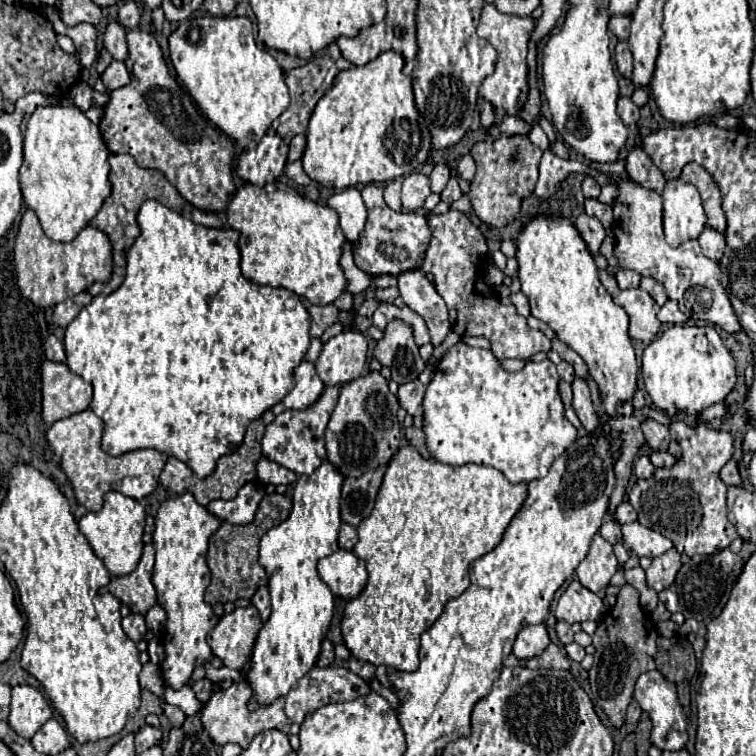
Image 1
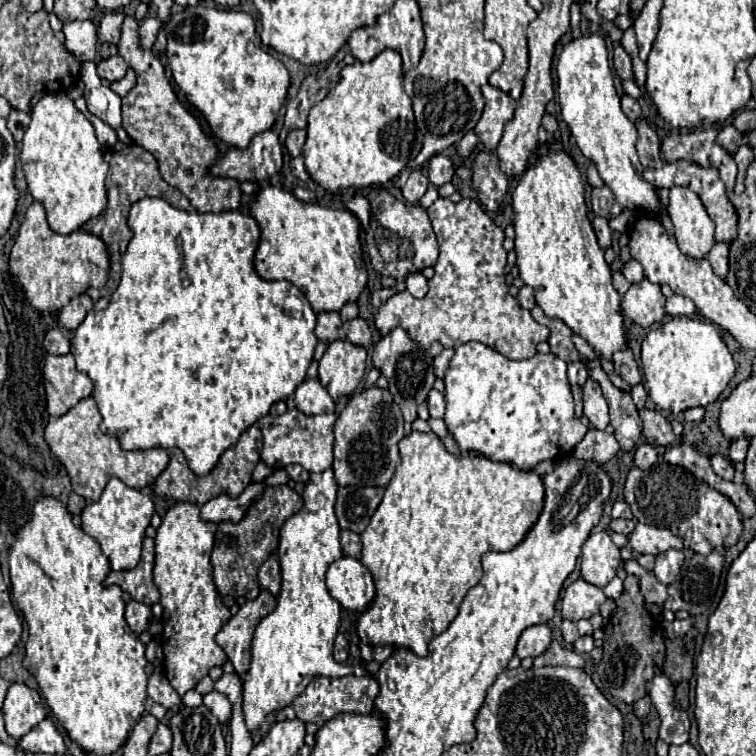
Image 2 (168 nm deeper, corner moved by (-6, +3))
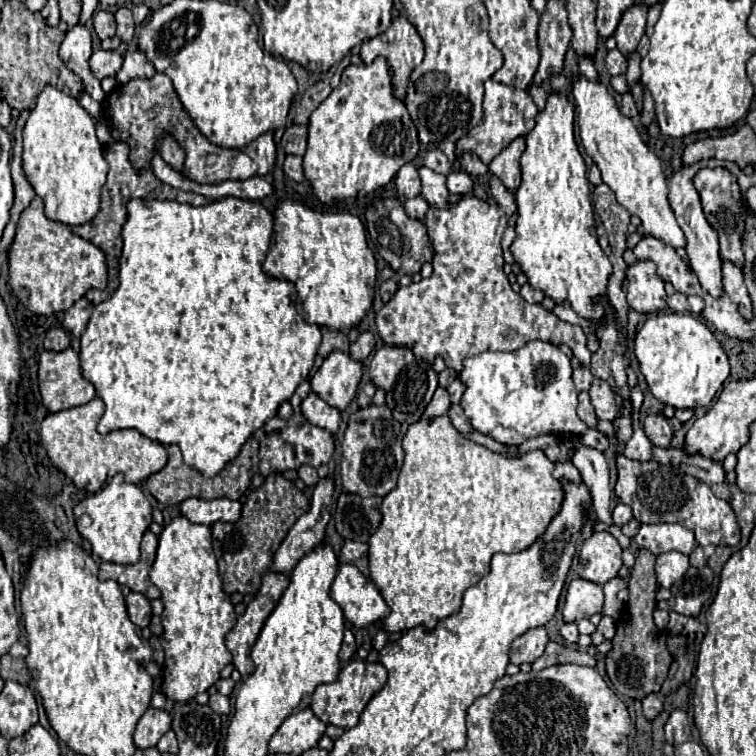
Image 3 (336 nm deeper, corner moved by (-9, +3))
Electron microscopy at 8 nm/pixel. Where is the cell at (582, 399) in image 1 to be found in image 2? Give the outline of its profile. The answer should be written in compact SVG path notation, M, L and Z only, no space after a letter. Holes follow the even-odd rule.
M589 379L583 387L583 405L585 405L585 417L591 421L595 429L605 429L609 425L607 401L601 393L599 383L593 379Z

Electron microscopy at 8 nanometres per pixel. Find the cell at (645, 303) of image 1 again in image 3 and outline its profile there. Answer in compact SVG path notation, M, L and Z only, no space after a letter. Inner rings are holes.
M638 261L628 267L628 305L638 313L654 313L668 309L664 281L656 277L656 265L652 261Z

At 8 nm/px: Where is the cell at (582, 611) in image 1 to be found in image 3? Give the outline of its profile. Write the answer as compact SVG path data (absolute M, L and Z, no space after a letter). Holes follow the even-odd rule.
M574 579L568 585L566 591L566 603L564 603L564 621L578 621L588 619L594 613L600 613L604 605L604 593L602 585L586 581L586 579Z

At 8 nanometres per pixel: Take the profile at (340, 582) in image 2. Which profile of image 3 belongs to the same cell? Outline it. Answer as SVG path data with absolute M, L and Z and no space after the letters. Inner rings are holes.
M340 565L330 589L330 597L340 605L344 617L356 627L366 627L374 621L382 621L390 613L374 581L362 575L354 565Z

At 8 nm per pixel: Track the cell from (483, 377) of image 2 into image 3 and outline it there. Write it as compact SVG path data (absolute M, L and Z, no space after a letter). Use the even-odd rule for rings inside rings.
M530 341L518 351L484 351L466 357L458 379L464 383L462 409L474 431L508 447L554 433L572 439L586 433L586 423L576 415L578 393L572 383L570 359L552 343Z

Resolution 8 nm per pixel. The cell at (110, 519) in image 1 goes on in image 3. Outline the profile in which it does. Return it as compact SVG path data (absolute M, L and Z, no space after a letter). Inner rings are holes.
M116 473L104 489L88 495L74 507L74 517L80 535L90 541L96 557L116 565L134 565L140 559L142 535L152 523L152 505L138 485L126 483L124 475Z

